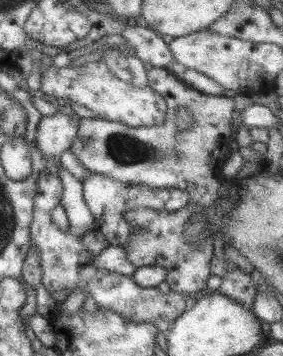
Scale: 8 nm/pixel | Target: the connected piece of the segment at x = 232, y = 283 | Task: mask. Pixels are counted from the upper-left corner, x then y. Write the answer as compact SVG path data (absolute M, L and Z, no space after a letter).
M231 269L222 279L223 282L218 291L247 310L252 309L258 295L257 287L252 282L252 277L241 269L236 271Z

